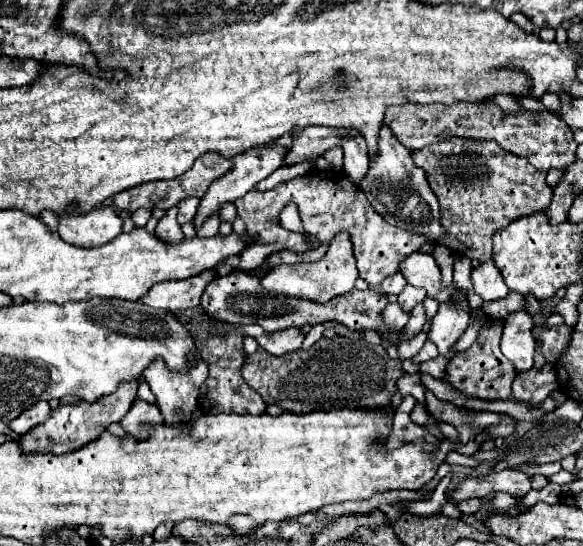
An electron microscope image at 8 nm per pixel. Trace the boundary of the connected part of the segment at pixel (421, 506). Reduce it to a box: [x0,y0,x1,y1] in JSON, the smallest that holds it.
[404,474,460,518]

